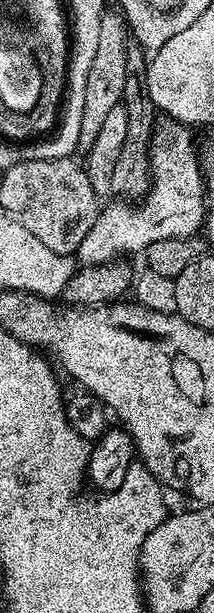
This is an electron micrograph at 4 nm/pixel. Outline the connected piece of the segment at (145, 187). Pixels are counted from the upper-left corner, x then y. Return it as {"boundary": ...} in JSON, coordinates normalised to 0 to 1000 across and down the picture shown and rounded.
{"boundary":[[[640,70],[589,73],[589,132],[561,175],[598,189],[598,212],[579,219],[579,240],[561,243],[561,259],[542,264],[542,277],[523,284],[514,313],[551,323],[678,321],[701,310],[701,223],[729,201],[729,178],[710,160],[682,152],[682,106],[692,91]]]}

